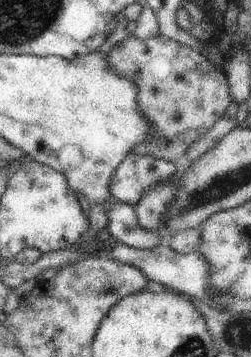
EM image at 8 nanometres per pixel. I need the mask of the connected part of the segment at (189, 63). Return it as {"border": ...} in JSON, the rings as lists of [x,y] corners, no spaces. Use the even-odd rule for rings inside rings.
{"border":[[[132,33],[111,47],[107,55],[109,69],[133,79],[139,87],[137,109],[153,125],[149,131],[151,137],[135,145],[133,154],[151,154],[178,165],[187,149],[201,139],[215,121],[224,117],[227,107],[233,102],[229,95],[229,81],[223,71],[197,49],[165,35],[138,40]]]}

